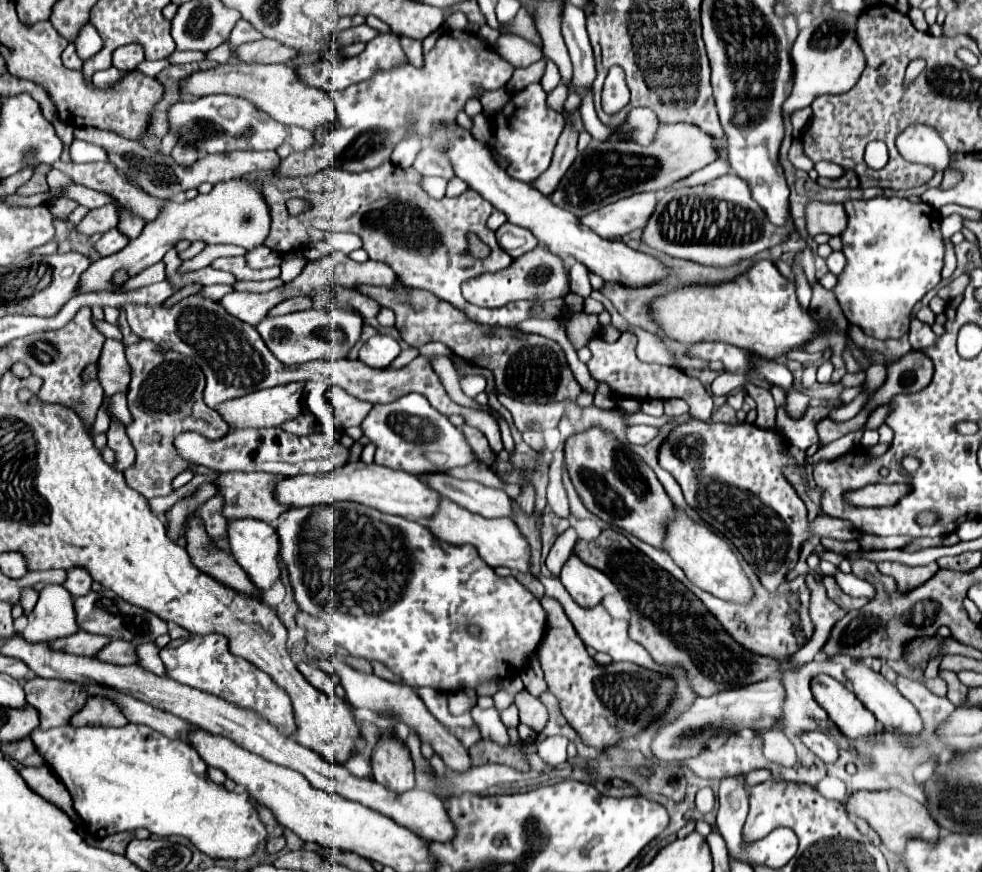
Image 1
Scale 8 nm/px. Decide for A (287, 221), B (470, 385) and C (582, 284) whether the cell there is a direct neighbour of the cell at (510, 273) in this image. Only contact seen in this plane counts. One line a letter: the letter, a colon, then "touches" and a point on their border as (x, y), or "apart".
A: touches (488, 306)
B: apart
C: touches (568, 280)

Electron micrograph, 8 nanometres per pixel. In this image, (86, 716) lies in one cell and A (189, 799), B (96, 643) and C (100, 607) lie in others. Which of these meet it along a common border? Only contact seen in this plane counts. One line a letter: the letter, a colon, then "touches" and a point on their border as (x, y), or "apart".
A: touches (97, 726)
B: apart
C: apart

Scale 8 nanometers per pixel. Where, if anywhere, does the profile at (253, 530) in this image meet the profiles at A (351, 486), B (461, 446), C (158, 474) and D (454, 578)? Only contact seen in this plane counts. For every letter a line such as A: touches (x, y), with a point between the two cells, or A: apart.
A: apart
B: apart
C: apart
D: touches (279, 546)

